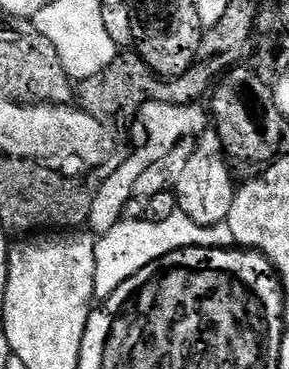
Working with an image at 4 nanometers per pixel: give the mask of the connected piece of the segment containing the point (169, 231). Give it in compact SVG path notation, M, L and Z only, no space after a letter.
M180 211L169 215L169 219L148 221L146 219L124 219L107 234L100 236L95 244L94 291L98 300L104 301L123 282L141 271L142 267L185 248L232 248L235 245L233 231L226 222L203 226L189 219Z

